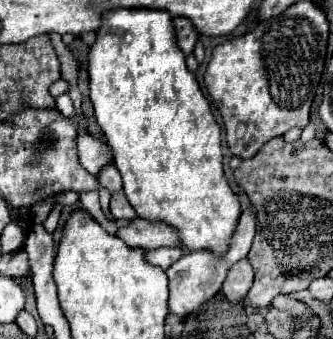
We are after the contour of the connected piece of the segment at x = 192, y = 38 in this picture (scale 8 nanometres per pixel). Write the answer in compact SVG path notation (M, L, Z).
M174 18L174 28L176 28L178 46L188 56L194 50L194 44L198 40L198 32L188 18Z

